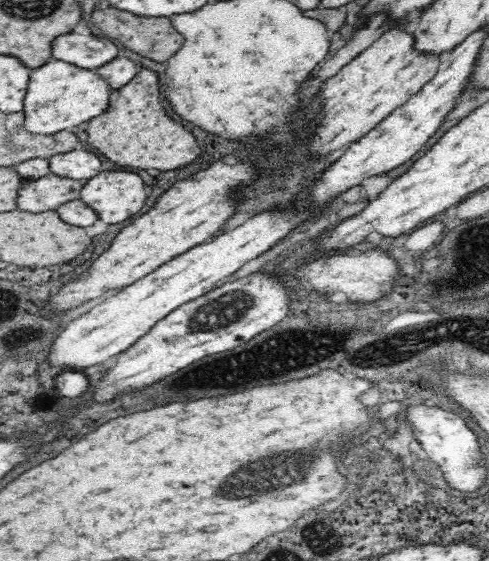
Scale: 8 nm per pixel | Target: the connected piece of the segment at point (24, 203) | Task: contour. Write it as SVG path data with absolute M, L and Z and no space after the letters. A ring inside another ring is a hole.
M50 172L33 181L23 181L19 189L17 206L23 212L57 210L61 204L81 198L81 188L86 181L63 178Z

